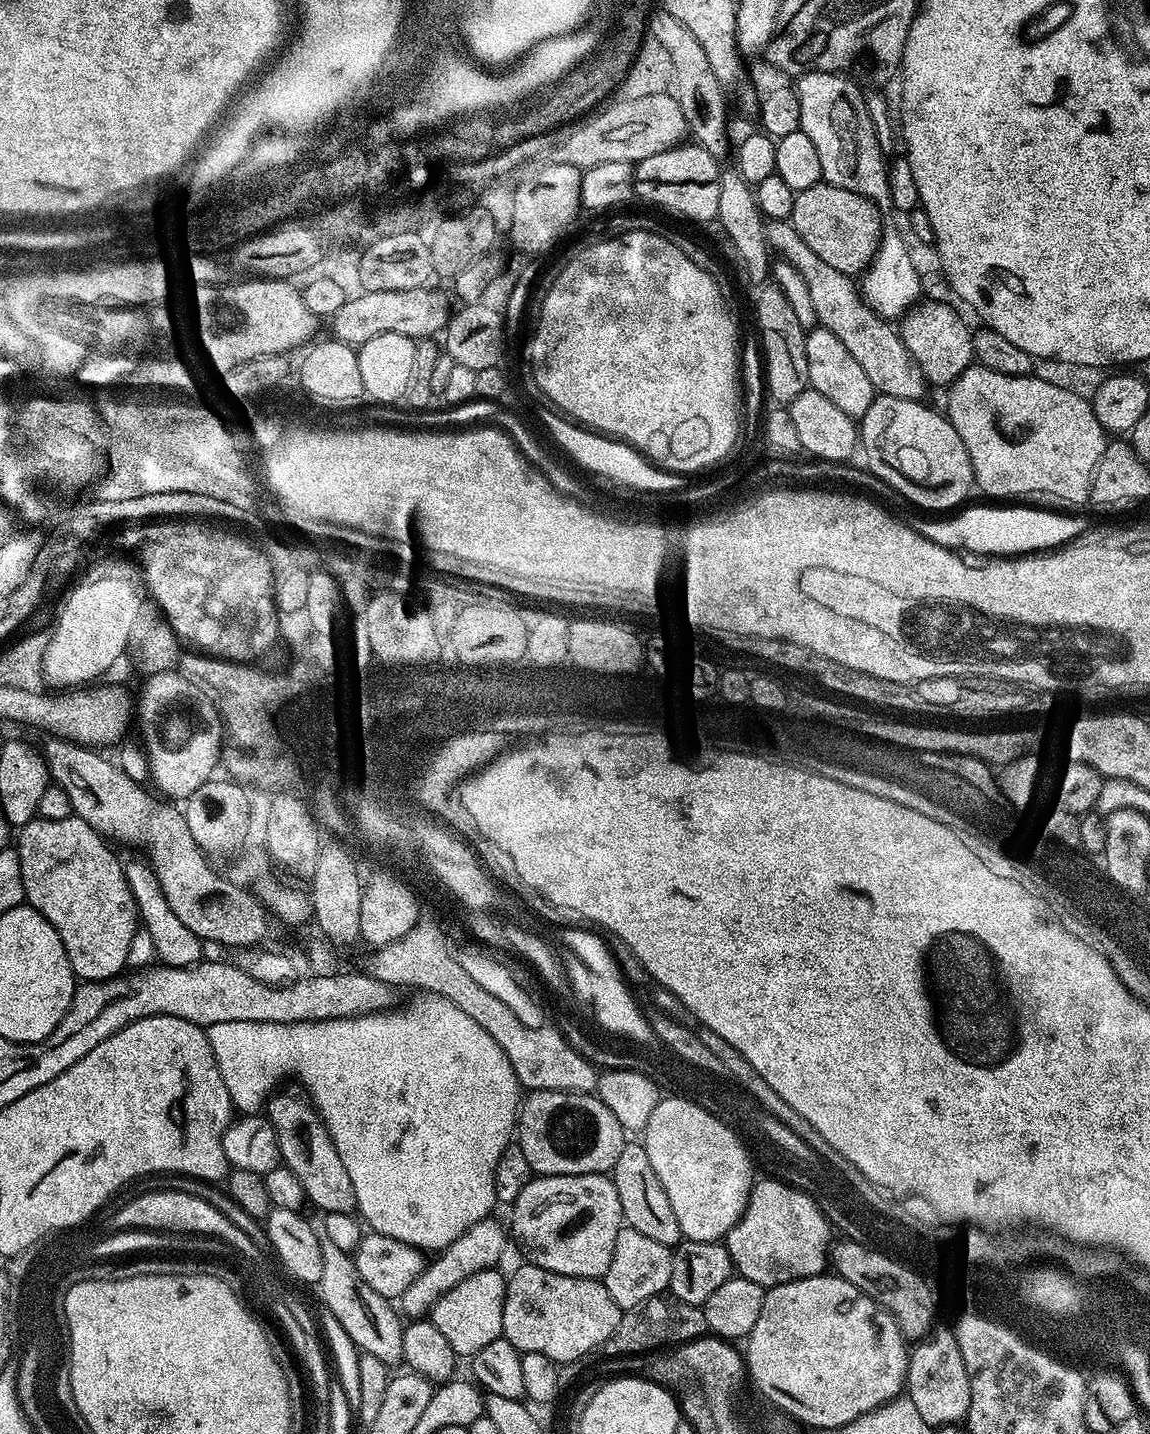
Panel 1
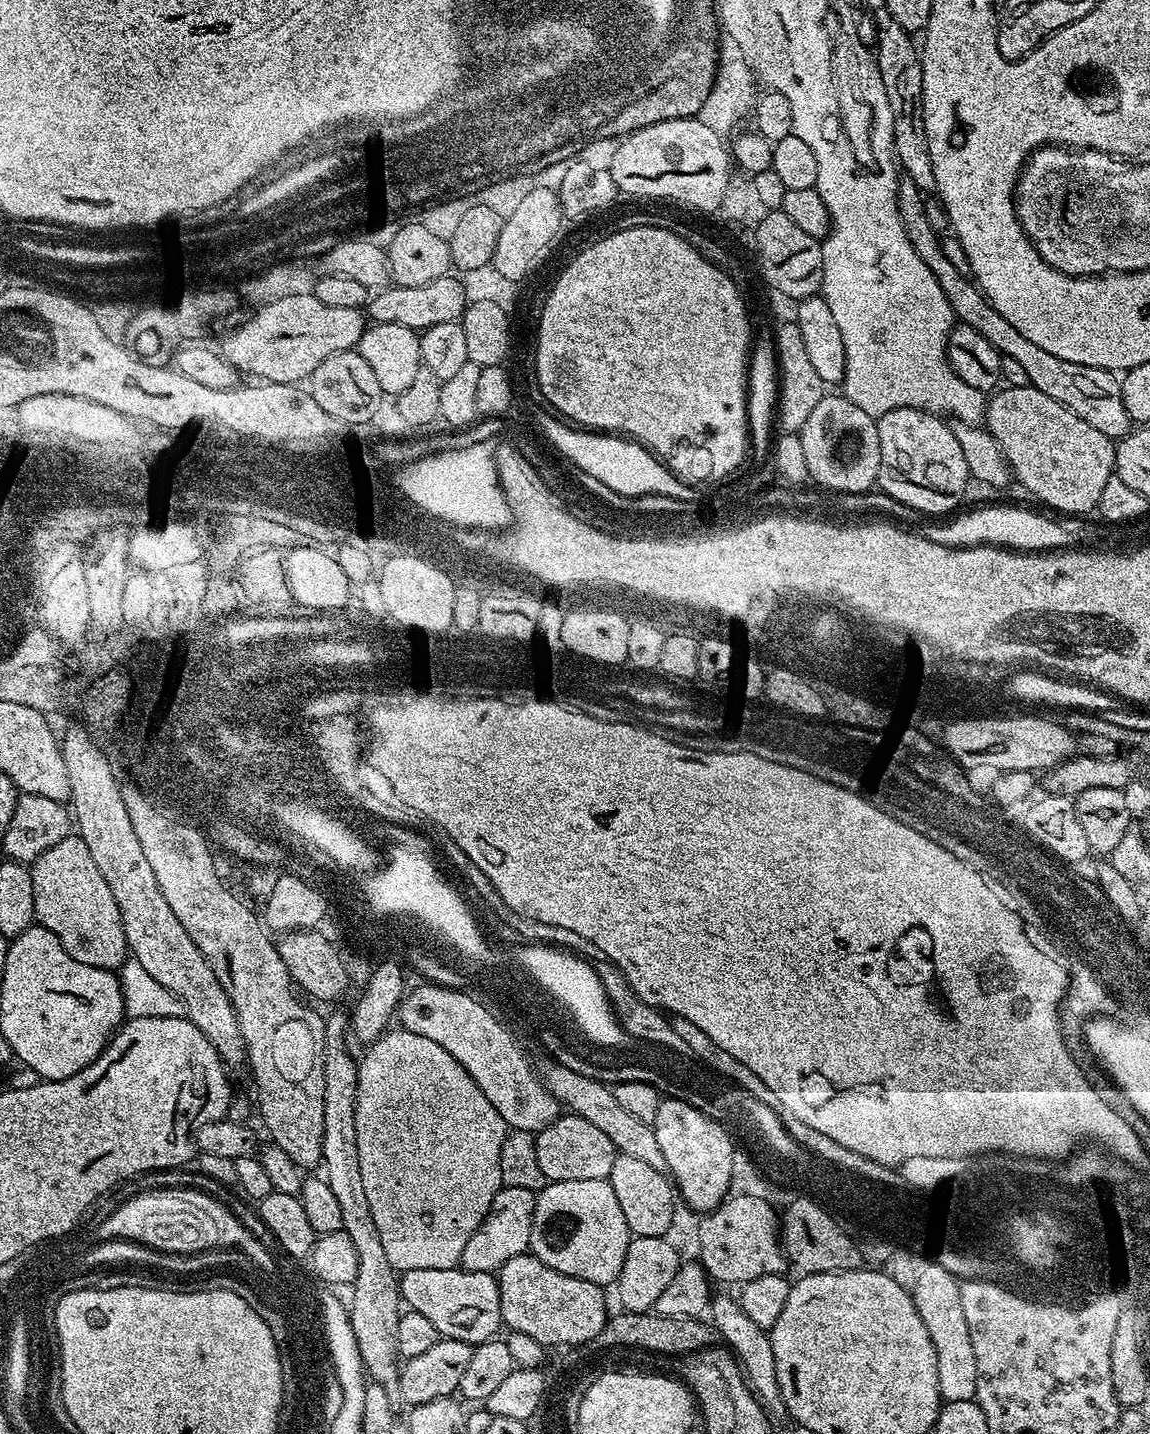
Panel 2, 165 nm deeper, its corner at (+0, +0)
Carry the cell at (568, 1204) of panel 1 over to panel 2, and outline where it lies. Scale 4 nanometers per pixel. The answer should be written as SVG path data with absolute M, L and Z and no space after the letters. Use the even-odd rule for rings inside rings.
M553 1180L545 1183L536 1193L534 1222L530 1226L528 1247L531 1255L546 1262L550 1270L558 1270L570 1278L582 1278L601 1286L615 1285L616 1279L620 1277L622 1262L626 1262L629 1239L622 1206L618 1206L614 1186L607 1180Z

